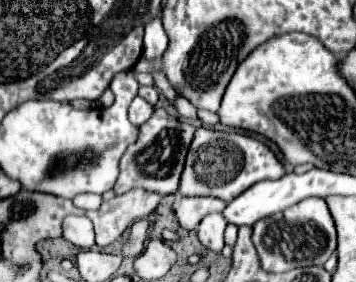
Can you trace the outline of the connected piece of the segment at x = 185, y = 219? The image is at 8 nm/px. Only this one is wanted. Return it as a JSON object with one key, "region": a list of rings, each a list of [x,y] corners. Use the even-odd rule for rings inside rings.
{"region":[[[183,196],[179,198],[173,208],[177,214],[177,220],[183,228],[195,230],[197,224],[209,214],[209,212],[223,212],[225,202],[213,196]]]}

